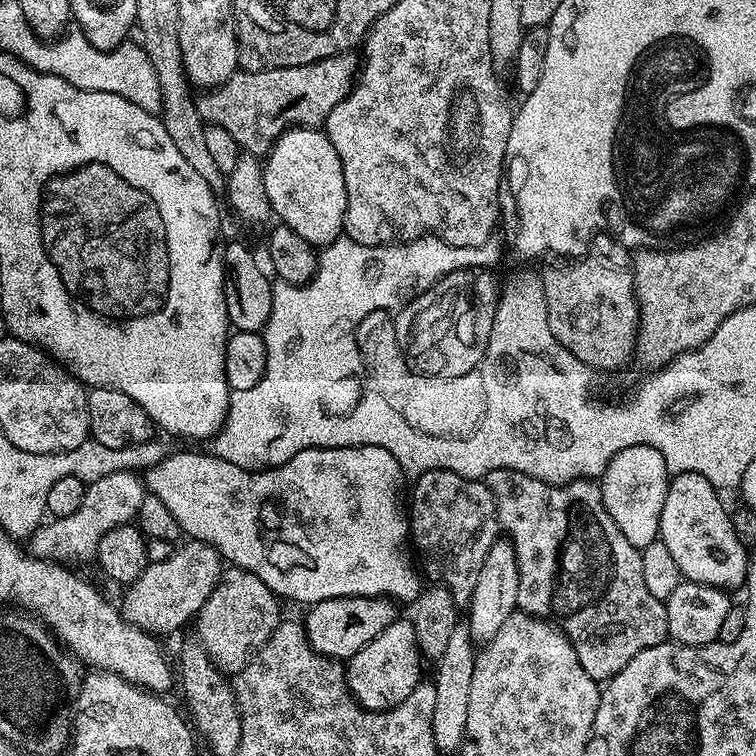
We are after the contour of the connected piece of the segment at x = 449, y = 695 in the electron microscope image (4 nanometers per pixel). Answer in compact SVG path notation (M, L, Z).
M457 619L446 642L446 650L436 662L436 677L432 683L435 686L433 713L434 740L442 754L456 753L463 747L467 719L467 703L470 702L470 681L473 677L476 648L467 619Z

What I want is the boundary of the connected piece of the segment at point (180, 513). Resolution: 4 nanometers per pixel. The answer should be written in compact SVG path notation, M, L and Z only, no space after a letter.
M362 444L355 448L307 448L294 458L290 458L285 464L276 468L263 470L249 470L234 466L234 462L226 462L222 458L204 452L176 452L165 455L154 467L143 473L142 479L147 491L151 495L162 498L166 510L174 514L181 533L193 540L201 540L203 544L211 544L221 557L229 565L237 568L245 568L250 574L254 574L277 597L285 601L297 600L303 606L311 606L323 600L333 600L339 596L383 596L393 601L411 602L418 599L422 591L422 583L416 577L416 572L408 568L408 560L404 557L404 540L410 536L410 520L406 515L406 504L400 501L400 487L406 481L405 473L398 466L394 454L390 450L382 450L377 444Z

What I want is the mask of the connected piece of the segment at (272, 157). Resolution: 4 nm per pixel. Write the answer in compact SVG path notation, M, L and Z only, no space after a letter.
M290 128L279 136L272 145L271 152L263 161L264 181L266 182L266 194L273 213L294 234L302 234L306 242L313 246L327 246L341 239L344 231L344 215L348 205L346 194L346 182L342 162L338 158L338 150L328 141L323 131L314 128Z

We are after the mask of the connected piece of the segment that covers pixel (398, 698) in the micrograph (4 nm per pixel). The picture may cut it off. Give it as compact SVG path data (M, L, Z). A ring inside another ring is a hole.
M398 618L390 626L386 626L386 630L382 630L382 634L374 638L374 642L366 642L362 650L358 650L347 660L348 690L361 708L366 708L369 712L384 712L410 698L410 694L422 680L420 664L422 665L422 657L411 619Z

